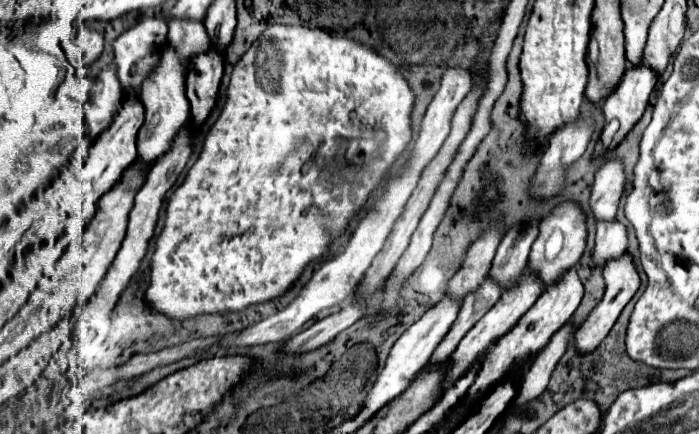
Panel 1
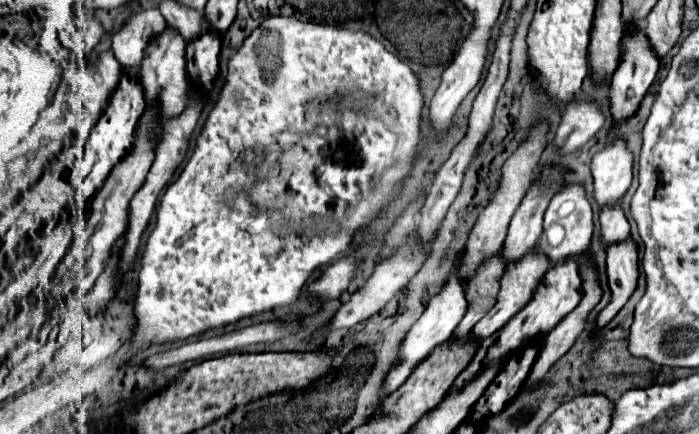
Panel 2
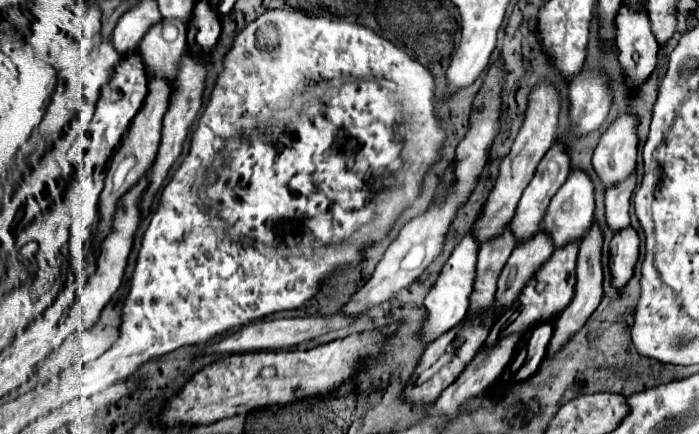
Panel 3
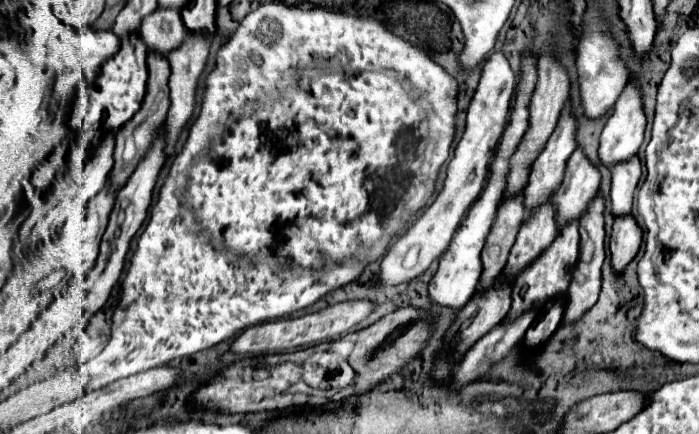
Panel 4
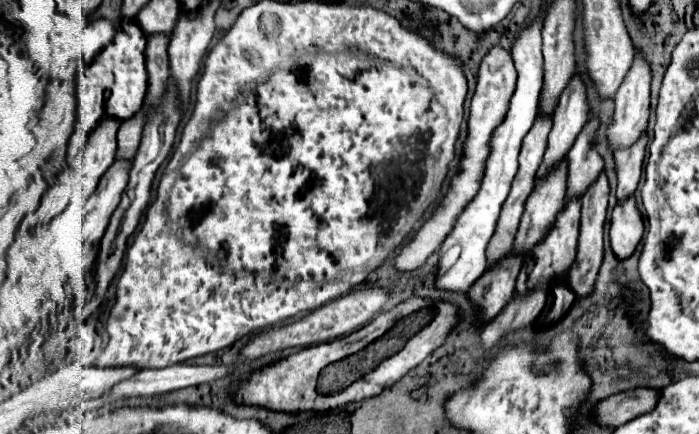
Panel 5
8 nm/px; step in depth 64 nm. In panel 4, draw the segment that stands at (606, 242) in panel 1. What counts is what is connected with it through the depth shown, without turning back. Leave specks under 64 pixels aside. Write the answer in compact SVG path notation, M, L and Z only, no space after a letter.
M628 160L628 164L620 164L616 172L612 172L612 186L610 186L610 200L612 200L612 216L622 218L628 216L632 208L632 196L636 184L640 180L640 160Z

